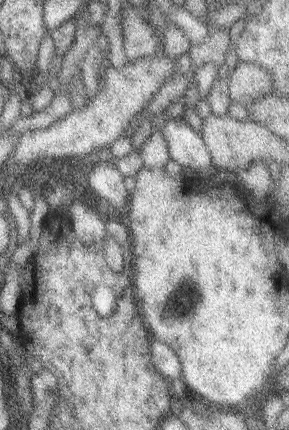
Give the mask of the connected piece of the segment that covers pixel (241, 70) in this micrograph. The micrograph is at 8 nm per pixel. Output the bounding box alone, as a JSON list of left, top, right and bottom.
[226,62,272,106]

